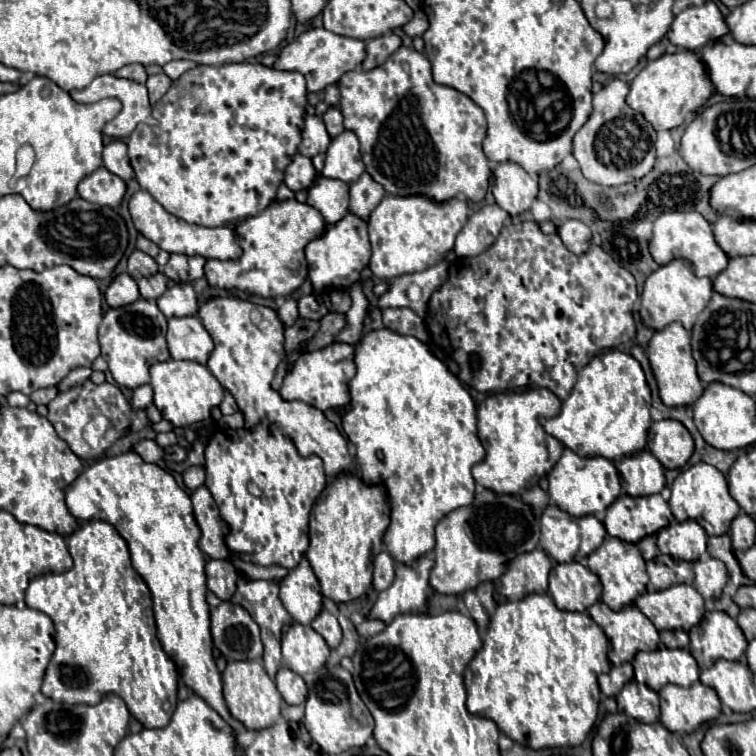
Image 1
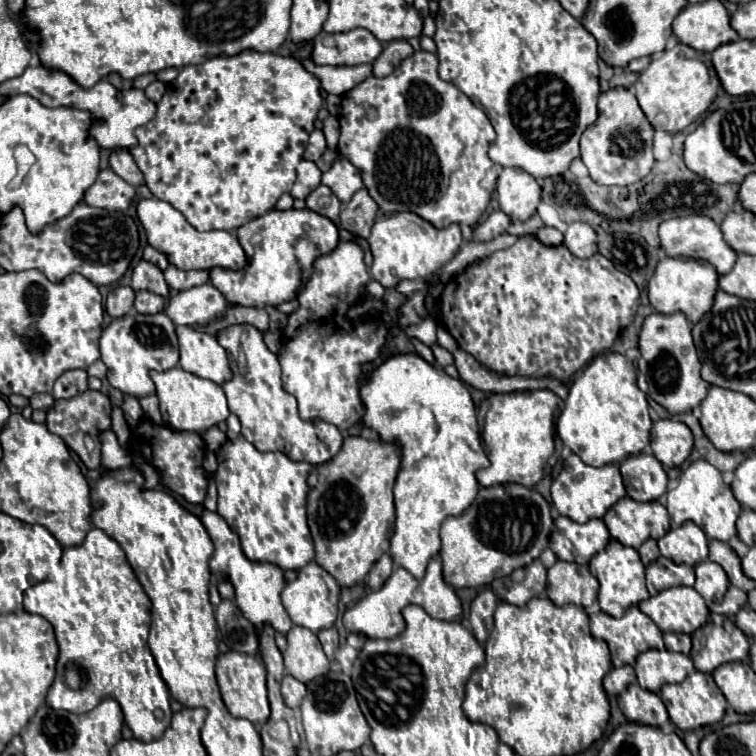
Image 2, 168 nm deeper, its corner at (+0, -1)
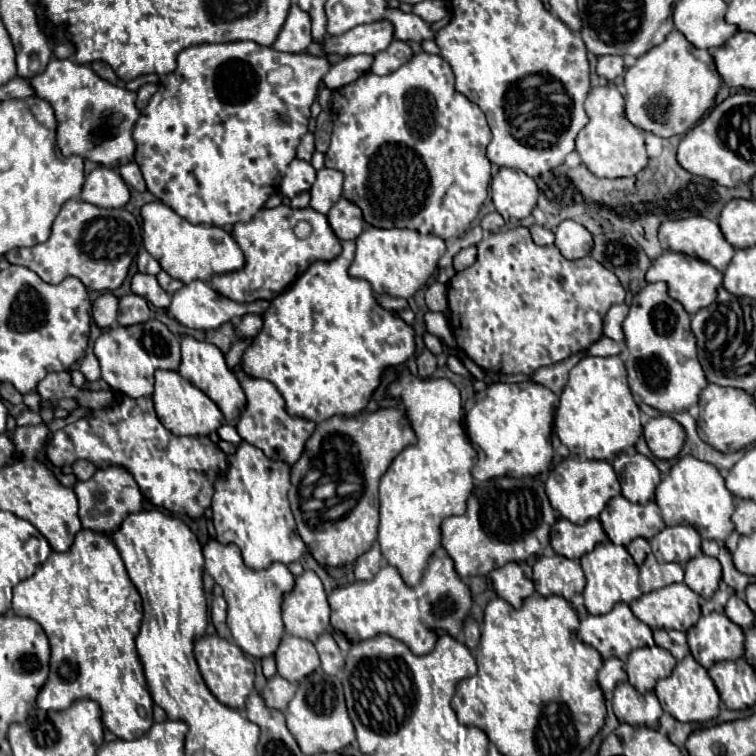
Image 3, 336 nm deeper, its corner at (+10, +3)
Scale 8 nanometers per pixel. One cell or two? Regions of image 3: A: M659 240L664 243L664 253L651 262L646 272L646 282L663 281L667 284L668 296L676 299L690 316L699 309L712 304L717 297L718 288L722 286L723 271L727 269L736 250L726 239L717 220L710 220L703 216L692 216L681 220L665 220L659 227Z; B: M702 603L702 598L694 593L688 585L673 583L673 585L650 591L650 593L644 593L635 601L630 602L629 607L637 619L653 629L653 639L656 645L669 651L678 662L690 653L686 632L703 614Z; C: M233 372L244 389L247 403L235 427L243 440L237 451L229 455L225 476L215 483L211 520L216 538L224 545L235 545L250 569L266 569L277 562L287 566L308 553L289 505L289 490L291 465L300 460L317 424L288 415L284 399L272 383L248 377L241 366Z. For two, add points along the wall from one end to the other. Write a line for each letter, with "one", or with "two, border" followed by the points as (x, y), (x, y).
A: two, border (666, 249), (695, 255), (722, 272)
B: two, border (653, 630), (664, 628), (685, 632)
C: two, border (242, 440), (253, 444), (269, 458), (283, 460), (290, 466)

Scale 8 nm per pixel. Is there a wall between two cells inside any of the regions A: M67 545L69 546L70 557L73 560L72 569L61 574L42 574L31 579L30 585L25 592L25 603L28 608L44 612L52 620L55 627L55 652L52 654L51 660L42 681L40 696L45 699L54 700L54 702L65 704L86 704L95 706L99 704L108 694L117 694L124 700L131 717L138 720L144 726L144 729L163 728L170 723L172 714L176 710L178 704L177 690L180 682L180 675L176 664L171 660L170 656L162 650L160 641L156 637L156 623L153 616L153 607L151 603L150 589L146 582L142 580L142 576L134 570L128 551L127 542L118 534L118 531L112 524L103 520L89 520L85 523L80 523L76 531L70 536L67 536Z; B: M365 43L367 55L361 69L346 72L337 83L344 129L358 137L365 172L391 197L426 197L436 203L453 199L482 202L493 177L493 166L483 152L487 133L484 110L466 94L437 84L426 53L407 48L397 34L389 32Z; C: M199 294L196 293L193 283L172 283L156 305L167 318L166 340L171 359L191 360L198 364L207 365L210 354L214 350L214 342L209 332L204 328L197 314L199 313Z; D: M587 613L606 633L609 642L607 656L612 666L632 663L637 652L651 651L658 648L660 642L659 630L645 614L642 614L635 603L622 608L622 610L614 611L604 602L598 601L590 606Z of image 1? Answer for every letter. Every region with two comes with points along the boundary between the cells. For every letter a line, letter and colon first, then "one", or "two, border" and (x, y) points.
A: one
B: two, border (402, 45), (379, 65), (369, 70), (361, 69)
C: two, border (196, 317), (172, 316), (167, 319)
D: one

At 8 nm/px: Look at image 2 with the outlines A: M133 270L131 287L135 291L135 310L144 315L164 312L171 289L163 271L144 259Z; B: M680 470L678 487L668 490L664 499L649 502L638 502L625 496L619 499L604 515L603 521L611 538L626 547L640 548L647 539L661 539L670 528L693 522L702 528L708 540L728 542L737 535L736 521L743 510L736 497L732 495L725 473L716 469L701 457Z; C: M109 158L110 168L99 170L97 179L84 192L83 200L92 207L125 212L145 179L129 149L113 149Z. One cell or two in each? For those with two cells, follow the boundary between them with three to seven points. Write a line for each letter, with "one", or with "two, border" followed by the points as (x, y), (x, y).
A: two, border (135, 292), (140, 289), (146, 289), (161, 294), (167, 299)
B: two, border (663, 500), (670, 521), (674, 526)
C: two, border (110, 168), (123, 178), (136, 188)

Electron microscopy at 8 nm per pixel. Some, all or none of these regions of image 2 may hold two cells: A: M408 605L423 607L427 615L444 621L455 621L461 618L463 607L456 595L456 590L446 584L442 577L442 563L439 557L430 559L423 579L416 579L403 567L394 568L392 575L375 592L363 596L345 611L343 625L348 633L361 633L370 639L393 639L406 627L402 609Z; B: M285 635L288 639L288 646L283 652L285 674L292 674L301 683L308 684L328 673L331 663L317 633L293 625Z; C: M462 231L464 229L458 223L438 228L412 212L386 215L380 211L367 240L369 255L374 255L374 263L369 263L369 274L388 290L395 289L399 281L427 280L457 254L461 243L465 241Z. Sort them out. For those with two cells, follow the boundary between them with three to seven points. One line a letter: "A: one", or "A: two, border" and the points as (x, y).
A: one
B: one
C: one

